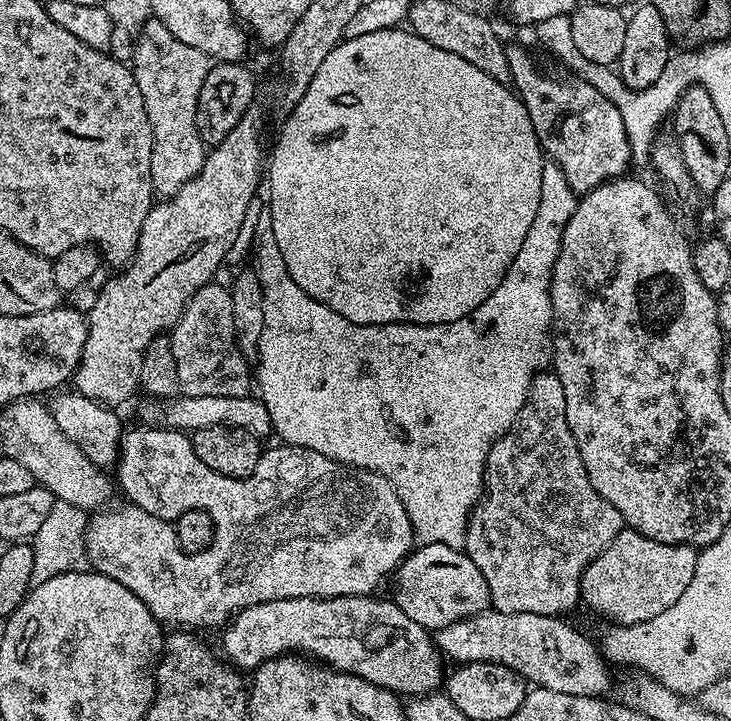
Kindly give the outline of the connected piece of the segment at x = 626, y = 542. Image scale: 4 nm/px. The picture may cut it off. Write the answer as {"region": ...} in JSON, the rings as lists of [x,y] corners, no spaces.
{"region":[[[626,526],[614,542],[586,566],[580,579],[580,599],[616,626],[658,618],[658,614],[670,610],[670,606],[686,594],[686,586],[694,582],[697,555],[697,549],[691,544],[654,542],[654,538],[646,538]]]}

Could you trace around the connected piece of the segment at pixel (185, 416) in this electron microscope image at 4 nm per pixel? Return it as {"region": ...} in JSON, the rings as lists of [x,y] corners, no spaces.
{"region":[[[177,394],[171,398],[144,398],[140,404],[139,423],[154,428],[171,428],[176,432],[187,434],[206,430],[206,426],[234,426],[254,434],[257,438],[273,435],[266,406],[252,394],[238,398],[210,398],[183,394]]]}

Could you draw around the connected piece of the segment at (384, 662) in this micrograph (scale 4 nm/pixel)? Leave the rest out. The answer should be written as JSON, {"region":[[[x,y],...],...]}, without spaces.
{"region":[[[379,595],[367,596],[331,596],[319,600],[317,596],[286,598],[274,602],[262,602],[236,613],[228,621],[224,632],[224,652],[227,663],[237,669],[255,670],[267,660],[289,654],[303,654],[337,672],[349,672],[380,688],[389,688],[391,692],[404,698],[426,696],[437,691],[445,683],[445,661],[434,643],[429,629],[418,626],[414,618],[406,618],[400,607],[391,599],[379,600]]]}

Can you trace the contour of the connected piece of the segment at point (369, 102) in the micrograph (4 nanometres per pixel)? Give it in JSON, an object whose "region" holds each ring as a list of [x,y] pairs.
{"region":[[[403,27],[377,30],[372,34],[364,34],[358,38],[341,40],[326,54],[326,62],[318,66],[318,74],[310,82],[306,94],[294,106],[292,111],[287,113],[284,125],[280,128],[280,137],[276,140],[276,145],[271,145],[270,155],[266,160],[266,192],[268,188],[268,204],[266,210],[272,219],[272,229],[274,230],[274,242],[278,242],[278,250],[282,254],[282,262],[286,262],[286,270],[290,270],[290,278],[310,294],[318,302],[330,306],[342,318],[346,318],[355,324],[449,324],[463,316],[469,316],[477,306],[486,302],[486,298],[502,282],[502,278],[510,270],[510,262],[514,262],[518,250],[522,250],[522,242],[526,239],[526,233],[529,232],[531,224],[538,210],[538,198],[542,198],[542,166],[546,163],[544,150],[541,148],[538,138],[534,134],[534,126],[530,122],[530,114],[526,106],[520,101],[519,96],[509,85],[498,82],[486,74],[486,70],[478,70],[478,66],[470,66],[466,58],[458,58],[458,54],[450,54],[450,50],[442,50],[426,38],[417,36],[411,30],[405,30]]]}

